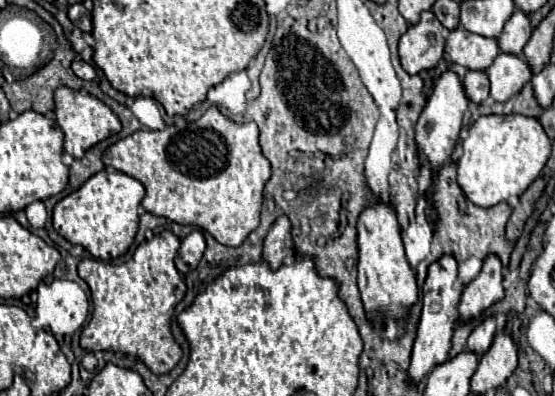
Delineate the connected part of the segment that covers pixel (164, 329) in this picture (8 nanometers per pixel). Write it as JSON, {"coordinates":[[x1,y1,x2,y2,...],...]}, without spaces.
{"coordinates":[[163,231,155,235,145,245,139,245,133,257,121,265,103,263,97,259,83,259,77,267,79,277,89,285,91,299,93,299,93,315,91,321,81,331,81,347,85,351,121,351,141,359,149,371,155,375,169,373,181,359,181,347,175,343,171,335,171,315,175,305,185,297,185,283,181,273,175,269,175,255,179,249,179,239,171,231]]}

